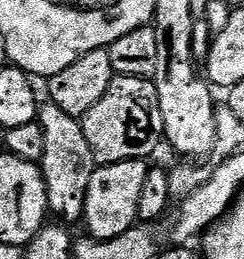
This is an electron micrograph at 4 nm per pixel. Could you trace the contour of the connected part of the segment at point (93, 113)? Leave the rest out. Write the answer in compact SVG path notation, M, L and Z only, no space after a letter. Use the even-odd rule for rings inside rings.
M114 76L111 87L107 87L107 95L103 95L103 99L99 99L80 122L97 165L149 159L165 136L157 86L143 77Z

